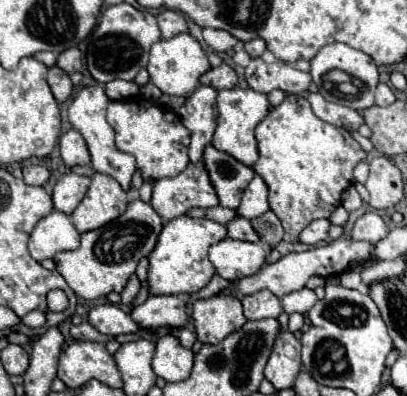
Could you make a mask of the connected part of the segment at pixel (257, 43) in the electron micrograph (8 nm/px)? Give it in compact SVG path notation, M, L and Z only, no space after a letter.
M254 39L254 41L244 43L244 49L246 49L246 53L250 57L260 57L264 53L264 49L266 49L266 43L262 39Z

